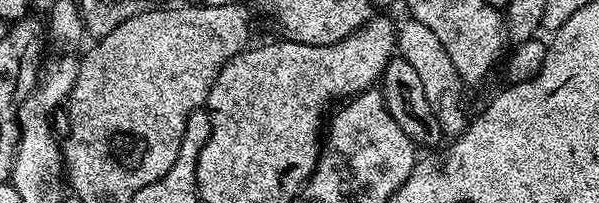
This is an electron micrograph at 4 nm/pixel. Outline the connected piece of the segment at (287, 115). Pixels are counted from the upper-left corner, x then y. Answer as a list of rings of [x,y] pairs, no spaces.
[[[379,16],[372,17],[363,29],[337,44],[314,46],[304,42],[278,41],[271,42],[268,46],[252,45],[233,56],[221,68],[205,103],[205,109],[211,115],[211,135],[209,140],[205,140],[205,148],[201,148],[197,168],[243,170],[243,154],[259,154],[259,126],[287,126],[291,128],[291,150],[287,150],[287,166],[293,170],[293,182],[306,187],[319,162],[321,135],[329,114],[327,106],[334,107],[340,100],[372,89],[382,79],[389,60],[397,50],[394,24]]]

